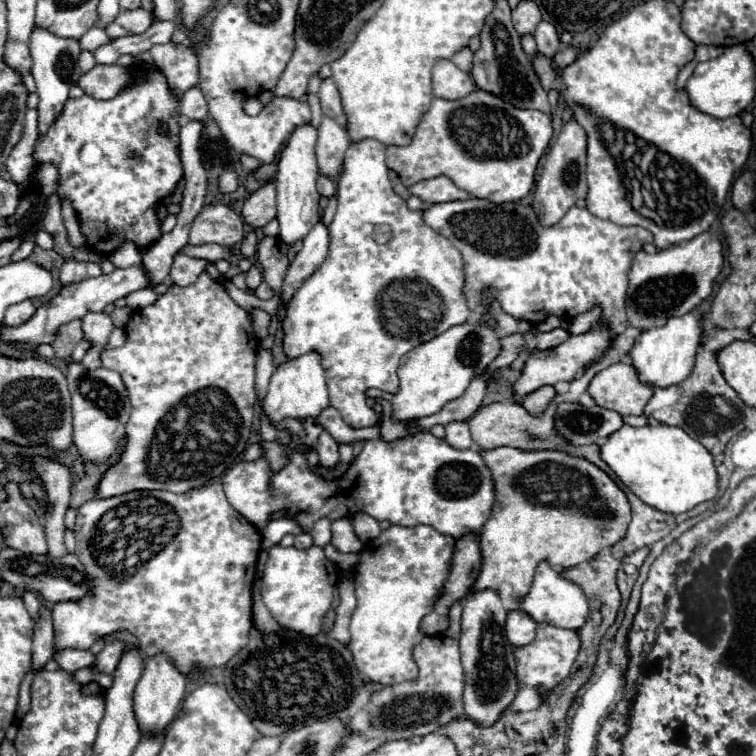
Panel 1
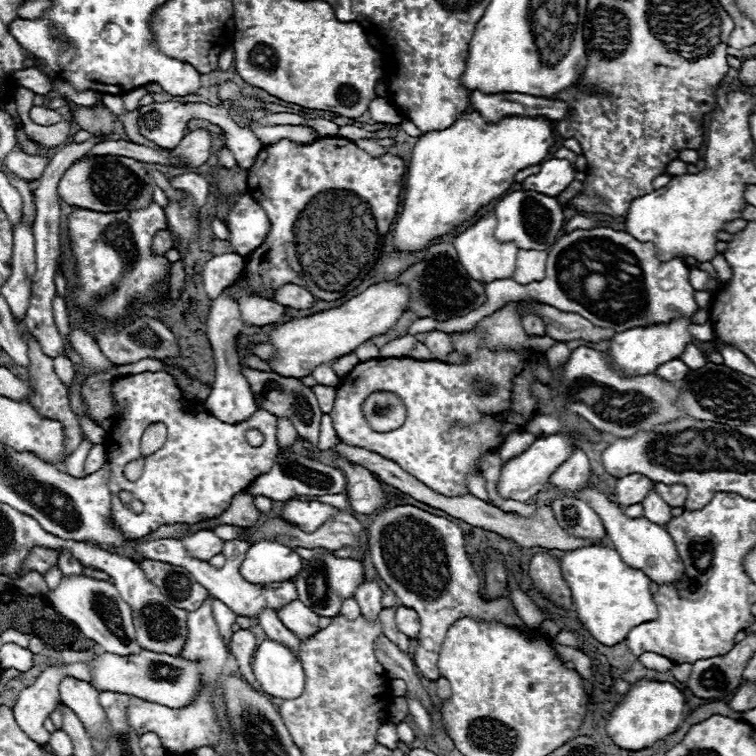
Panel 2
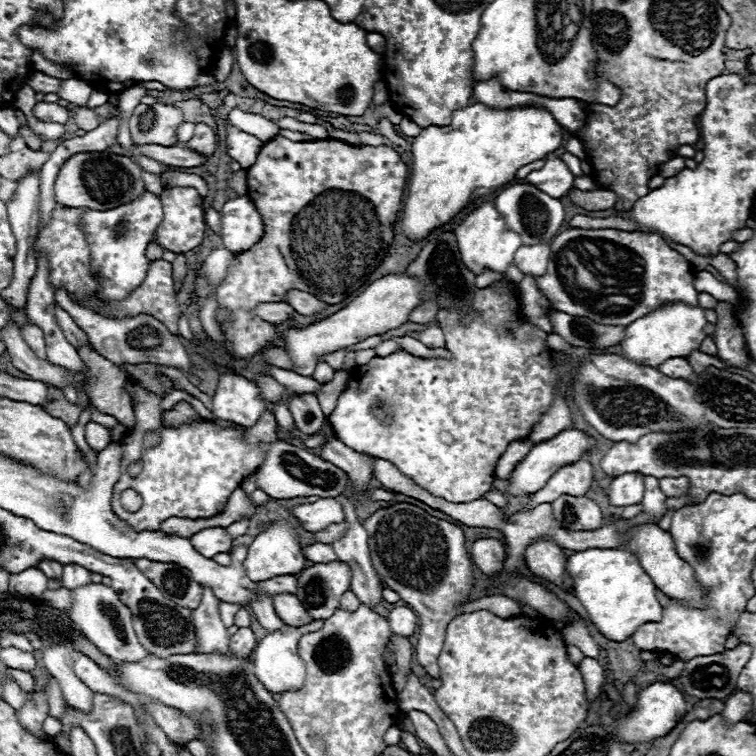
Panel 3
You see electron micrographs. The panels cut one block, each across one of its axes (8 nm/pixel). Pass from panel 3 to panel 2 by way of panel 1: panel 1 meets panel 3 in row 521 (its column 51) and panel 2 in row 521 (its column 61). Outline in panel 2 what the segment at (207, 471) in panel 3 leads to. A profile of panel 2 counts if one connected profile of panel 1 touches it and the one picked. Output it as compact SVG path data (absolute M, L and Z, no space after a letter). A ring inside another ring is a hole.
M166 372L122 376L114 382L112 394L120 406L126 406L126 414L116 418L116 424L108 432L104 446L112 468L112 518L126 538L142 538L162 524L194 524L206 518L220 516L230 506L234 494L244 492L260 474L272 468L272 462L278 454L278 422L274 414L258 410L252 418L240 424L226 424L216 420L202 408L182 412L182 392L174 376ZM156 422L164 422L168 428L166 444L158 452L144 458L142 476L136 482L130 482L122 470L130 460L140 458L140 438L144 430ZM248 430L262 432L264 444L256 448L250 446L246 442ZM120 490L130 490L138 500L144 502L144 510L140 514L130 512L118 498Z

